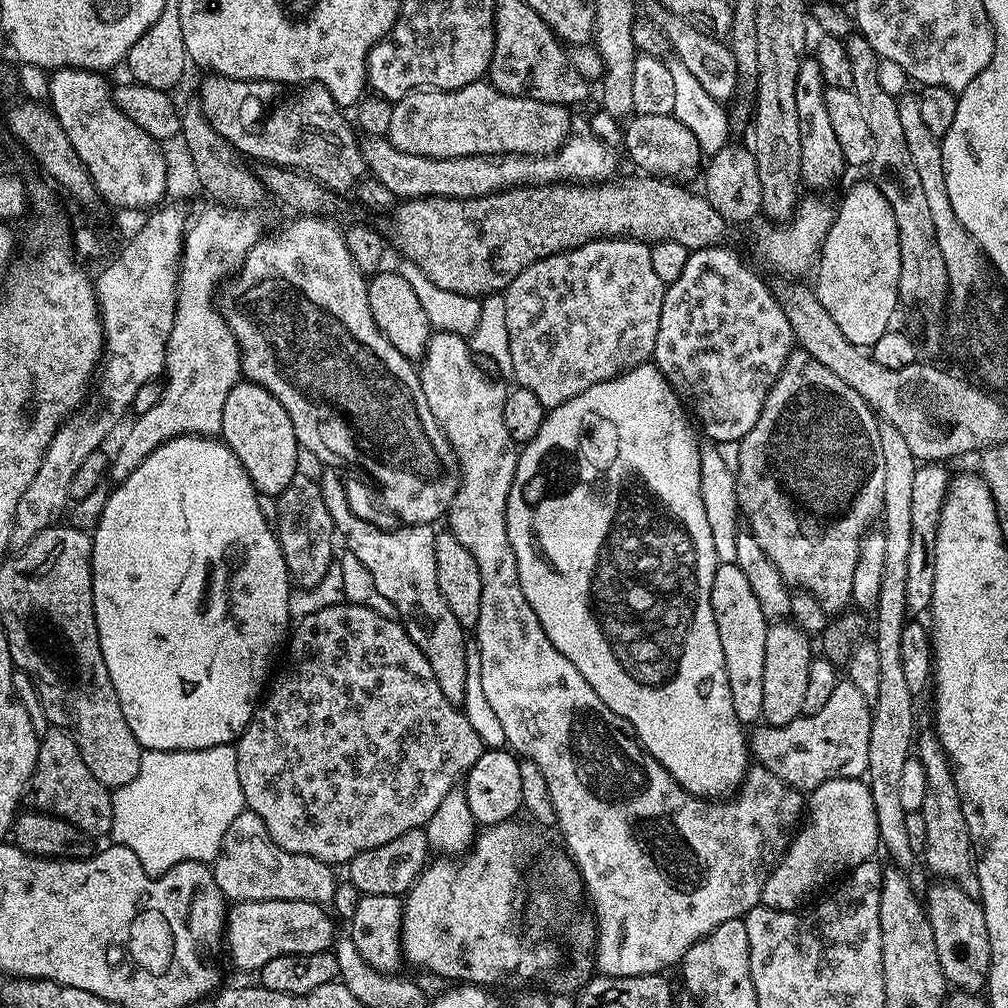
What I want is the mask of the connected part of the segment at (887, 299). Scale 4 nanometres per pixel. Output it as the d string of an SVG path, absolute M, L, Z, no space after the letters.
M871 179L860 180L844 196L844 201L836 208L836 218L824 243L820 248L820 259L814 269L814 291L818 302L826 309L826 314L834 318L834 323L842 334L846 334L846 342L865 350L871 350L882 338L882 334L890 331L888 324L896 312L896 304L900 298L900 247L898 246L898 222L894 222L894 210L890 210L890 202L886 202L886 194L878 190Z

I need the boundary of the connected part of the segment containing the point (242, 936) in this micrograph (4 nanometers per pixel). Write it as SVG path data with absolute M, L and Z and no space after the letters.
M246 900L233 903L226 912L226 956L228 952L234 967L256 974L262 966L266 966L266 962L270 962L270 958L329 951L337 932L332 925L333 917L328 917L324 911L321 905L301 900Z

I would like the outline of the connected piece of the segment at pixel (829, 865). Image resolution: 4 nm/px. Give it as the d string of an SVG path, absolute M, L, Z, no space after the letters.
M830 779L814 788L808 796L807 814L803 824L797 829L797 833L793 836L788 850L784 852L775 870L767 878L766 886L763 887L763 894L761 896L761 903L770 909L778 910L779 912L796 912L804 905L822 886L832 881L836 876L841 877L844 873L851 871L862 862L871 859L876 853L875 850L879 849L880 836L877 824L876 812L874 810L874 802L870 787L863 779Z

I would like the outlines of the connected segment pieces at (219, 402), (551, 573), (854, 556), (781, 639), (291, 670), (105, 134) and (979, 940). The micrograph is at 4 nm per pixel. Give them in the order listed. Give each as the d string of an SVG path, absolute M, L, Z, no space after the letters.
M216 206L220 208L204 208L196 217L191 217L184 234L184 247L178 261L176 278L176 313L174 324L170 326L170 338L166 342L164 372L168 381L163 381L158 402L146 410L146 414L133 419L132 429L120 440L120 449L110 460L110 476L119 482L128 477L151 452L158 450L168 440L175 436L195 434L198 436L220 436L222 426L222 406L226 406L226 394L241 383L240 347L234 334L228 329L228 324L220 314L220 309L214 303L214 297L223 281L229 279L240 267L246 254L260 241L262 229L255 211L231 206Z
M655 363L639 364L637 368L621 372L619 376L606 382L598 382L598 386L590 386L590 390L584 390L582 394L578 394L578 398L570 398L570 402L562 402L562 406L547 409L542 422L542 430L538 430L538 434L534 434L534 438L529 444L523 445L514 474L514 482L510 486L510 498L506 504L506 532L510 534L510 546L514 546L514 558L518 562L518 582L522 586L522 594L526 594L526 602L530 602L530 610L534 610L534 614L538 614L538 622L542 622L542 630L546 630L546 638L550 638L550 642L554 642L556 649L566 658L570 658L570 662L574 662L574 666L578 666L578 674L582 674L582 678L586 678L586 682L590 682L590 686L594 686L598 698L602 698L602 702L606 702L606 706L610 706L610 710L614 710L614 714L618 714L629 724L640 745L686 791L701 798L724 798L739 789L740 784L744 781L744 775L749 770L750 740L741 725L738 714L734 714L734 702L730 698L730 678L726 674L726 658L722 654L722 642L718 638L718 626L714 622L712 587L718 561L714 550L714 534L710 534L710 522L706 518L706 506L702 506L702 490L700 489L700 449L702 444L701 441L696 441L695 431L697 432L697 429L694 427L680 395L669 386L664 375L656 369Z
M796 350L789 356L780 377L772 384L770 394L762 408L758 422L754 422L754 430L746 434L738 442L740 453L734 456L736 474L736 507L739 515L748 519L747 531L766 550L766 558L778 566L778 574L782 574L784 583L793 589L808 592L821 604L828 614L839 614L852 604L852 587L854 586L854 566L858 566L860 542L866 533L873 527L872 524L880 516L884 508L884 491L888 488L888 464L884 461L884 444L880 441L880 428L878 417L869 408L868 403L842 380L834 370L826 370L822 362L818 362L806 351Z
M781 618L769 623L766 630L766 662L762 666L762 720L765 725L784 728L801 716L813 659L813 641L791 619Z
M347 602L326 606L326 610L299 617L291 629L287 648L288 669L277 678L273 688L271 685L267 689L266 695L257 703L246 730L234 744L238 758L238 782L242 782L247 811L262 818L270 838L274 838L282 850L306 854L333 866L347 865L348 861L362 854L362 850L382 846L382 842L390 842L390 838L398 838L398 834L406 834L406 830L424 828L434 810L438 810L438 802L442 802L442 798L446 798L446 794L454 787L454 780L443 758L432 756L428 760L428 748L452 748L456 744L456 736L472 736L472 727L463 711L449 702L446 694L442 694L442 686L438 686L438 678L434 678L434 670L430 670L430 662L426 662L426 654L414 646L410 634L406 634L399 619L391 620L366 605Z
M81 68L55 69L48 77L48 100L52 113L58 118L62 130L66 130L66 138L70 138L74 150L78 150L78 158L82 158L97 193L103 199L105 196L113 204L113 209L155 209L161 203L159 200L165 199L167 190L163 150L155 138L136 126L115 104L113 85L108 85L104 79L101 73L87 72Z
M948 880L936 883L928 888L924 904L934 930L935 949L938 950L943 976L951 987L959 991L981 993L987 987L989 967L992 965L992 947L986 930L984 908L958 884Z

